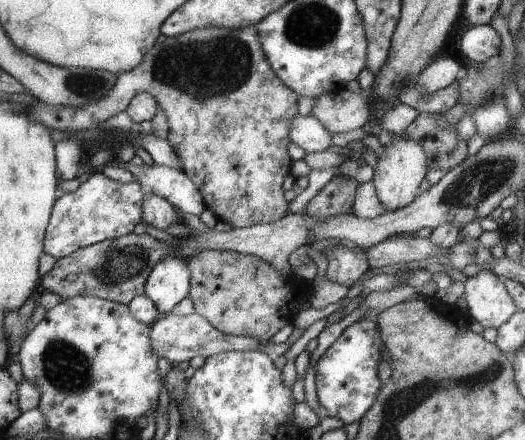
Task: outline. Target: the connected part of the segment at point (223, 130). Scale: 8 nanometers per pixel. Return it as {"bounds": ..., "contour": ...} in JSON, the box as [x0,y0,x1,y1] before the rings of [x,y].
{"bounds":[23,25,299,229],"contour":[[[254,25],[239,29],[217,28],[217,27],[205,27],[202,29],[190,30],[185,34],[179,36],[172,36],[171,38],[165,37],[162,44],[154,44],[151,48],[147,49],[146,56],[143,56],[143,60],[139,61],[139,64],[135,65],[135,68],[131,68],[127,73],[116,74],[115,84],[111,85],[111,90],[107,90],[107,94],[99,100],[93,100],[91,104],[85,104],[83,108],[73,108],[68,106],[53,106],[38,101],[32,105],[27,105],[23,108],[27,118],[31,122],[39,122],[43,126],[48,126],[52,130],[82,130],[85,128],[91,128],[96,126],[99,122],[107,120],[109,116],[113,116],[118,112],[124,110],[125,105],[139,93],[149,93],[157,102],[159,108],[164,112],[167,118],[167,142],[169,146],[174,150],[177,158],[179,158],[180,170],[183,171],[195,185],[195,188],[199,190],[202,196],[204,207],[210,210],[219,221],[230,224],[231,229],[237,229],[239,227],[248,227],[255,224],[267,224],[267,222],[275,222],[279,220],[281,216],[285,216],[288,213],[287,201],[283,197],[283,190],[281,189],[281,183],[285,176],[289,175],[290,164],[292,160],[289,159],[287,153],[287,144],[291,142],[289,134],[287,134],[287,128],[291,124],[291,118],[297,116],[297,98],[299,95],[291,90],[288,86],[285,86],[277,75],[271,70],[271,66],[267,64],[263,52],[261,52],[259,40],[257,40],[257,28]]]}

